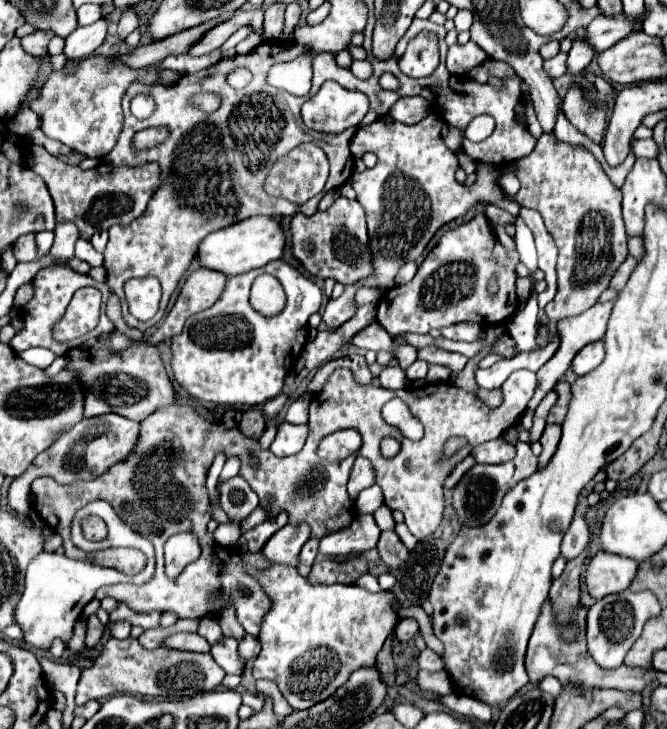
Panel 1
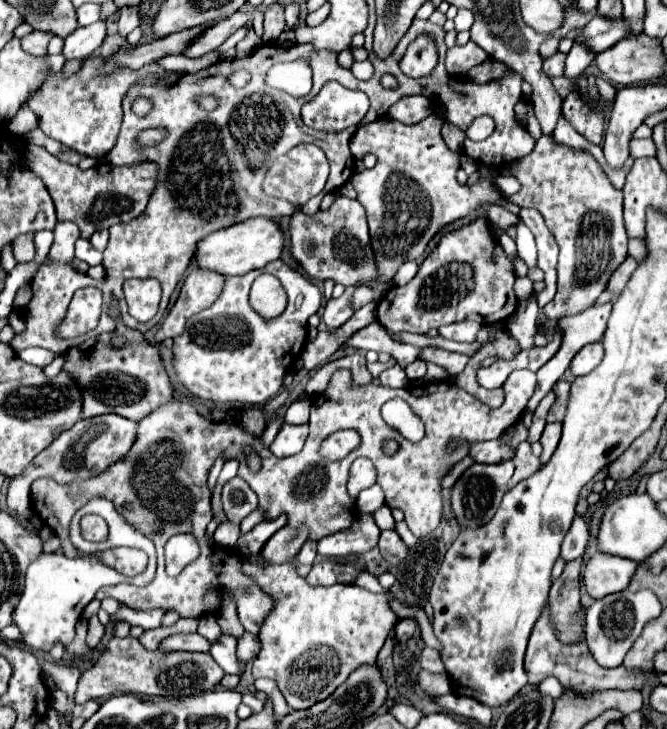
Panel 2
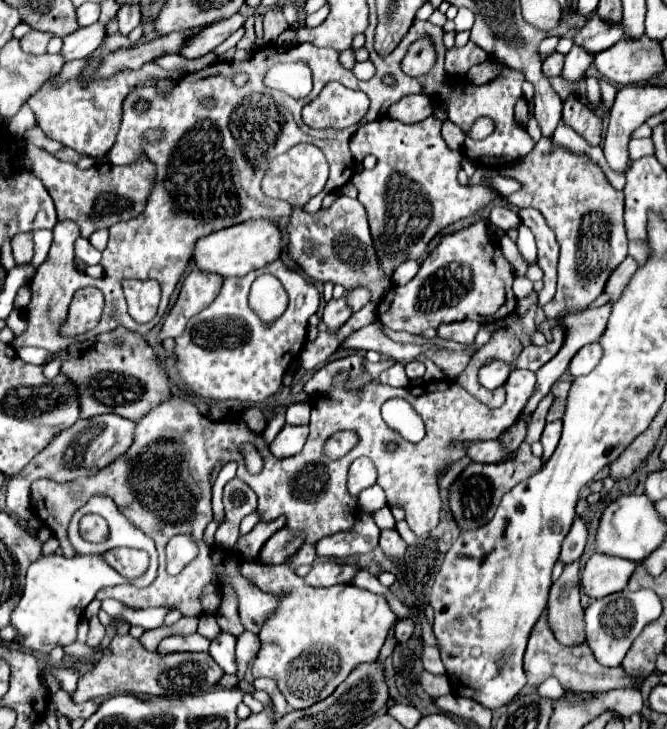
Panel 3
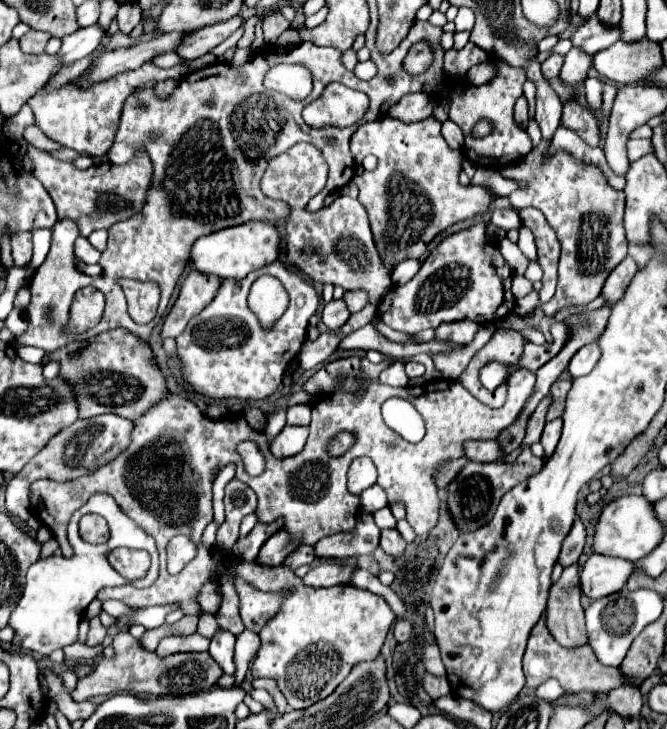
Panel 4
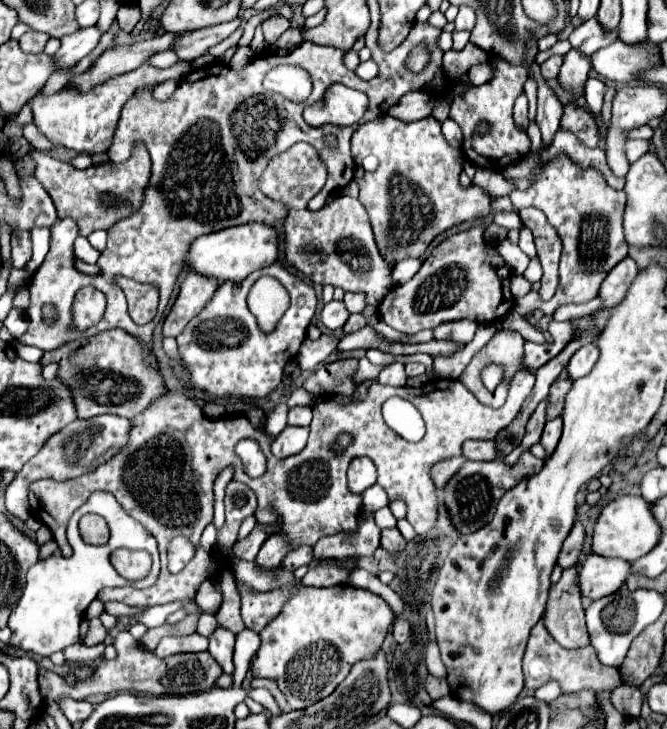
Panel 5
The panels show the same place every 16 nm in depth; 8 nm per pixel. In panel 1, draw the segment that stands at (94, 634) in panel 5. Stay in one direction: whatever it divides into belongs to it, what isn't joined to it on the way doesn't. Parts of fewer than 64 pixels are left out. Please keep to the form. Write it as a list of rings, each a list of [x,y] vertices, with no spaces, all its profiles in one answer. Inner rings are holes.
[[[92,614],[88,618],[88,624],[86,624],[86,644],[88,646],[96,646],[98,640],[102,638],[102,632],[104,632],[104,626],[100,624],[100,620]]]

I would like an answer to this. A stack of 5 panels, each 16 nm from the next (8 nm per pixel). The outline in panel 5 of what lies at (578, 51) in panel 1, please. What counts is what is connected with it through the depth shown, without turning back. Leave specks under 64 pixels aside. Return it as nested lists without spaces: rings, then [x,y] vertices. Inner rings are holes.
[[[572,48],[564,56],[564,64],[560,68],[558,80],[564,88],[572,88],[572,92],[578,96],[584,88],[584,82],[588,80],[588,70],[590,70],[590,56],[580,56],[576,48]]]

